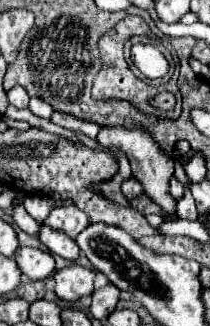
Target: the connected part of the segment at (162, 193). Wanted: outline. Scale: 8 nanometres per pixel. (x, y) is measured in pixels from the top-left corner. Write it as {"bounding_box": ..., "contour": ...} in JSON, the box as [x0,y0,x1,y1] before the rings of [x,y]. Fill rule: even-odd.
{"bounding_box":[98,127,176,215],"contour":[[[102,127],[98,133],[98,143],[104,147],[120,149],[128,157],[128,161],[132,165],[132,175],[140,181],[140,185],[144,187],[144,193],[150,195],[154,199],[154,203],[160,205],[160,209],[166,215],[176,215],[176,199],[170,195],[170,179],[174,175],[174,161],[170,159],[169,154],[160,151],[158,145],[154,143],[154,139],[150,135],[146,135],[146,131],[124,129],[124,127]]]}

